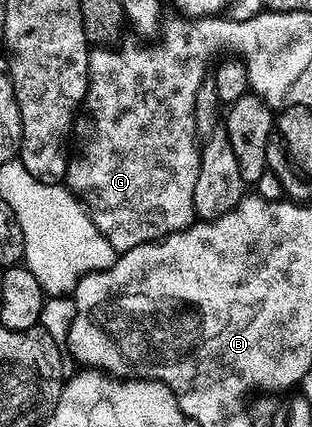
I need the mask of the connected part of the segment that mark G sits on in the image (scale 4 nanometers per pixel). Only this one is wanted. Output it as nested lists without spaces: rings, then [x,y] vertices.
[[[177,16],[178,18],[168,18],[165,17],[162,22],[162,29],[159,31],[158,37],[160,36],[160,42],[156,42],[153,46],[124,46],[121,50],[110,50],[114,48],[96,48],[89,53],[88,56],[88,91],[86,92],[86,96],[84,97],[84,101],[82,103],[82,113],[78,118],[78,134],[80,130],[80,134],[84,138],[75,139],[74,149],[71,151],[69,160],[68,160],[68,176],[66,179],[66,185],[69,190],[73,192],[73,194],[78,197],[81,202],[83,202],[84,206],[87,207],[88,214],[92,218],[94,224],[98,228],[98,232],[102,234],[113,245],[114,249],[118,252],[123,252],[125,250],[133,250],[134,248],[138,248],[142,244],[146,244],[147,242],[158,242],[161,238],[164,238],[168,234],[176,234],[179,230],[186,230],[189,226],[192,225],[194,219],[197,217],[195,204],[194,204],[194,186],[198,181],[199,174],[199,166],[200,166],[200,153],[201,153],[201,143],[197,140],[196,142],[196,124],[198,125],[198,115],[197,108],[195,106],[195,98],[198,96],[198,92],[201,86],[205,85],[206,71],[209,69],[204,64],[204,54],[210,54],[214,58],[215,55],[212,53],[212,42],[216,42],[216,46],[220,46],[220,38],[212,38],[212,30],[208,30],[208,38],[204,38],[204,34],[200,34],[200,26],[204,26],[204,16],[196,16],[196,17],[188,17],[188,16]]]

